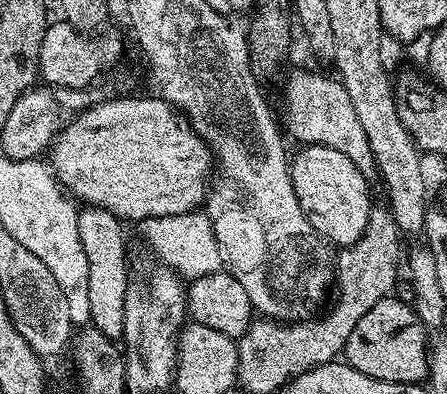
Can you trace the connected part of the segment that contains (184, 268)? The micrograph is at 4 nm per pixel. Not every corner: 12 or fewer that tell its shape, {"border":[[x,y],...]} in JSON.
{"border":[[202,209],[147,218],[156,259],[184,280],[224,269]]}

